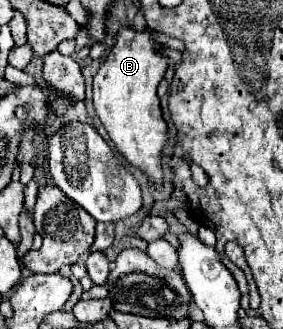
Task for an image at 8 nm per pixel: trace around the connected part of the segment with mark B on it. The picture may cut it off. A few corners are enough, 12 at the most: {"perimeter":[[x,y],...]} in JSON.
{"perimeter":[[121,29],[93,79],[119,153],[163,189],[169,141],[149,29]]}

